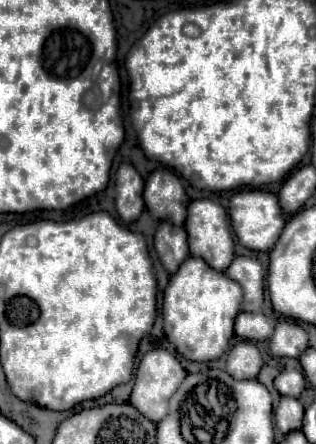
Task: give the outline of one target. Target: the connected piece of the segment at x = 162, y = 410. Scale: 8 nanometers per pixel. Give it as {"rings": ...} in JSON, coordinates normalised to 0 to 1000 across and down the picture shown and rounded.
{"rings":[[[478,786],[478,791],[465,791],[453,800],[453,809],[446,809],[446,818],[434,827],[427,872],[421,872],[408,908],[421,908],[421,917],[434,917],[465,944],[484,944],[484,953],[503,953],[528,935],[535,894],[573,867],[585,845],[592,840],[585,840],[585,831],[573,827],[573,818],[566,818],[566,809],[554,800],[541,800],[522,786]]]}

